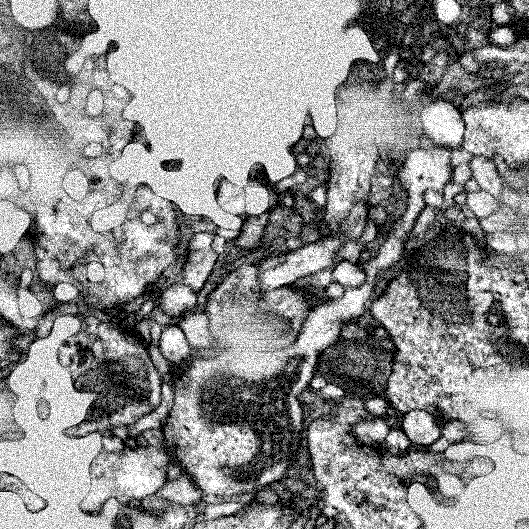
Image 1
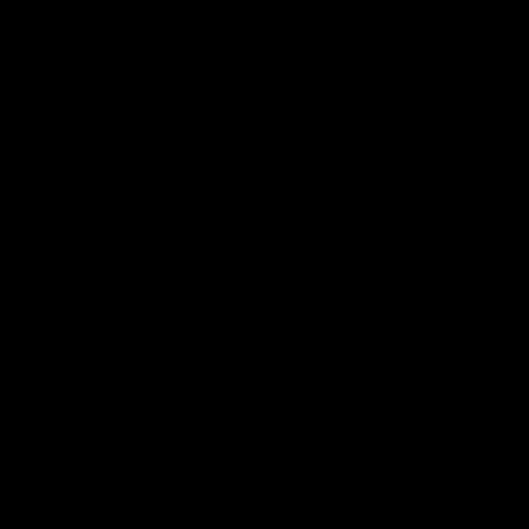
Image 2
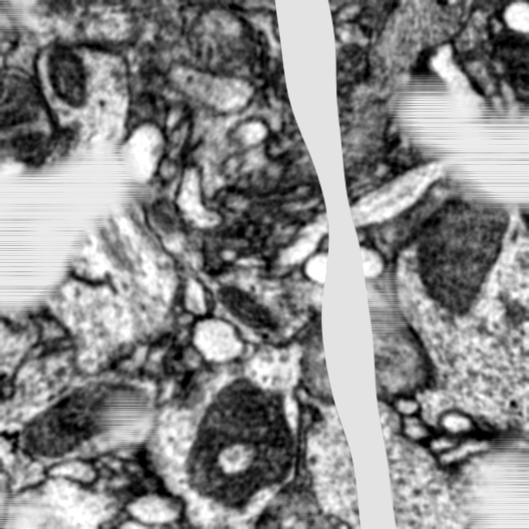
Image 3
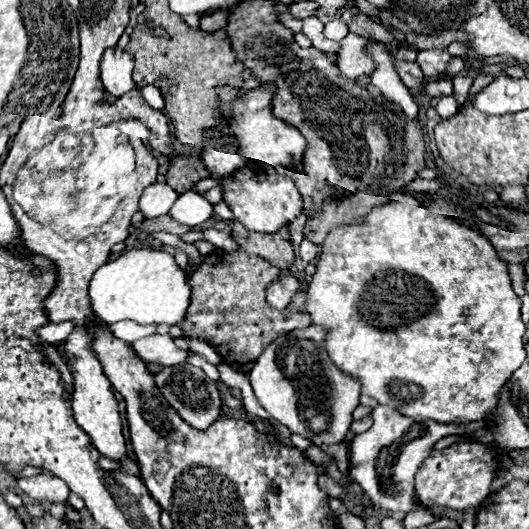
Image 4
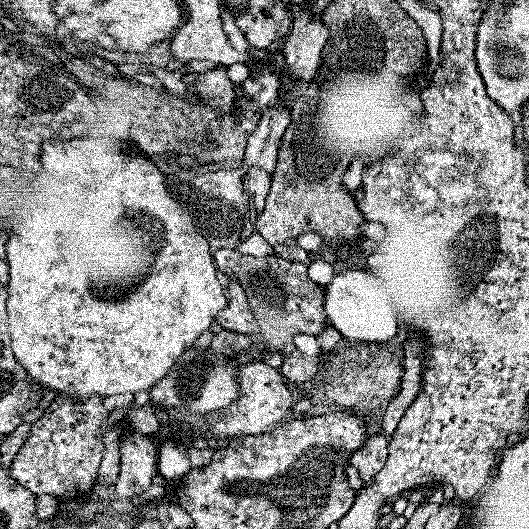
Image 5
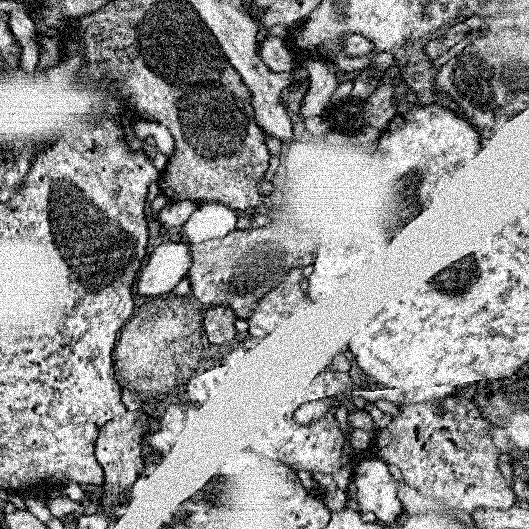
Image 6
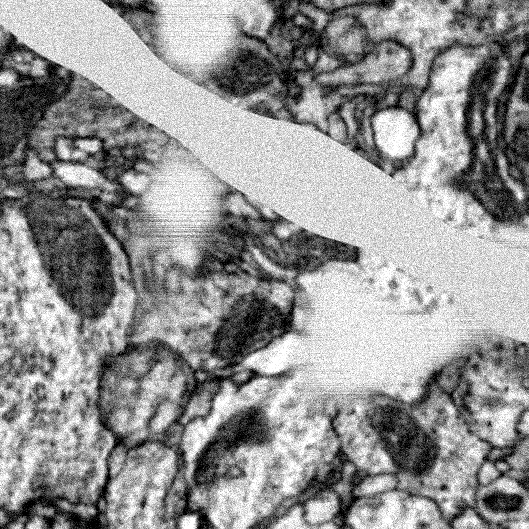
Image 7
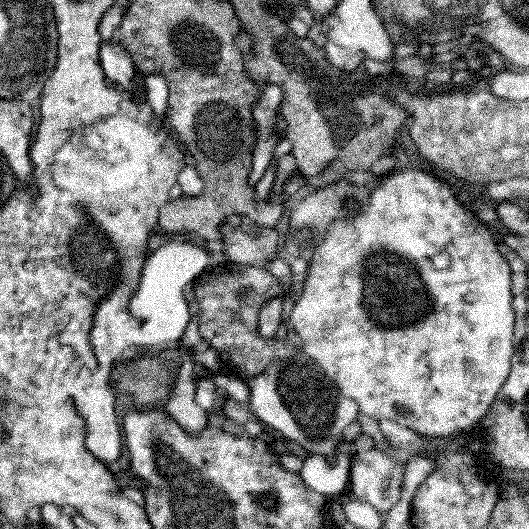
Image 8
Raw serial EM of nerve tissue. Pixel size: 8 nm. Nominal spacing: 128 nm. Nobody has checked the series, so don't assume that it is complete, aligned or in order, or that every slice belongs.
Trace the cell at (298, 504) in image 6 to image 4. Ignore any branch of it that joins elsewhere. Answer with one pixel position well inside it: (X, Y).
(249, 515)

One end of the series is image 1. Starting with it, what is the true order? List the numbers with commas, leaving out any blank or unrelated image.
1, 3, 7, 6, 5, 8, 4

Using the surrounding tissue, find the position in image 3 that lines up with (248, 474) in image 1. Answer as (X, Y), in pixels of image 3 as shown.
(239, 490)

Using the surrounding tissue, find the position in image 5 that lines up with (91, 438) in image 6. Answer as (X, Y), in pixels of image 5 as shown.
(393, 441)

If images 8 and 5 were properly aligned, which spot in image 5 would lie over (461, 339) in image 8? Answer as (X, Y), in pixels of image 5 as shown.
(58, 329)

